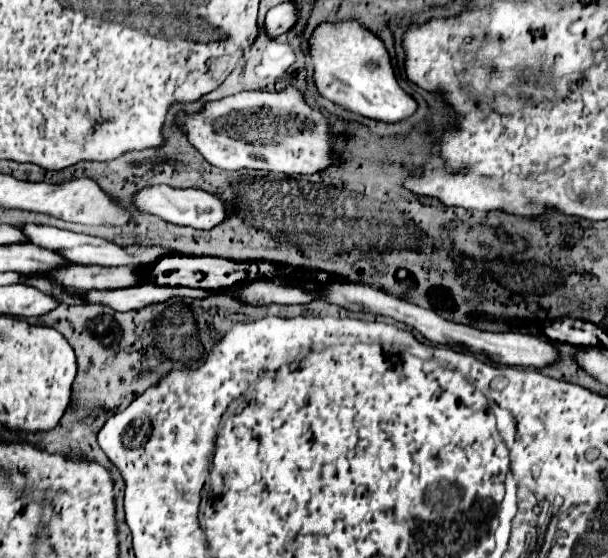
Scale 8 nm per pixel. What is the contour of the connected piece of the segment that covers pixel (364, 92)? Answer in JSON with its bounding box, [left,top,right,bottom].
[309,20,419,124]

